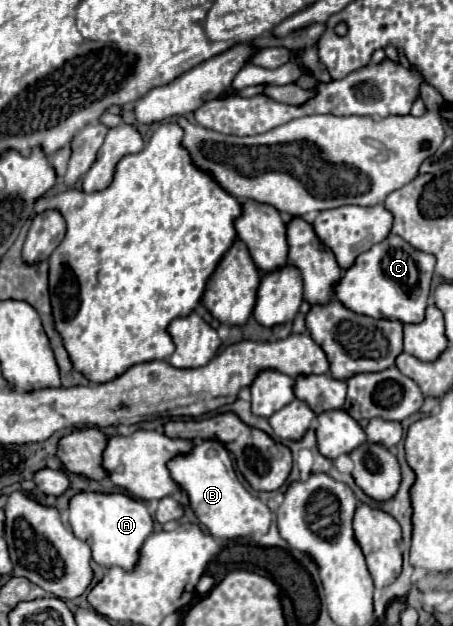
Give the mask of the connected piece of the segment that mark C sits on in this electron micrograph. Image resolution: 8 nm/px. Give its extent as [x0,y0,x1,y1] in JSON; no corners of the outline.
[334,235,436,323]

